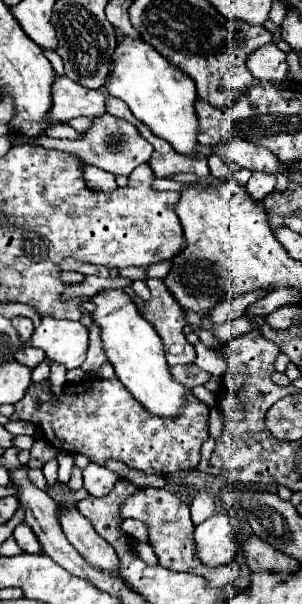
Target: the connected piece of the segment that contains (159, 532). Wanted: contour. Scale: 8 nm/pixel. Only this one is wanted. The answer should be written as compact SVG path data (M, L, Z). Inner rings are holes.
M157 487L137 489L133 495L129 495L123 501L121 517L123 519L137 519L149 527L149 545L153 547L153 551L159 559L159 565L163 565L171 571L189 571L195 575L203 575L203 577L207 577L207 581L213 587L225 587L239 577L241 567L237 561L231 561L231 563L219 565L219 567L209 567L197 559L195 541L193 541L193 521L189 515L189 505L183 495L179 495L167 487L163 487L163 489L157 489Z

